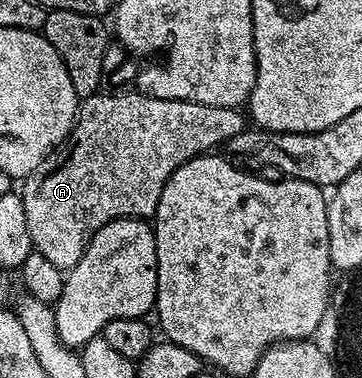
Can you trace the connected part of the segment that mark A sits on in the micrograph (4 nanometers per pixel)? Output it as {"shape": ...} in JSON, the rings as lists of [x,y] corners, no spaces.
{"shape":[[[98,91],[80,102],[77,120],[63,144],[35,171],[20,182],[19,192],[27,214],[27,231],[31,231],[33,248],[55,267],[74,269],[83,259],[83,251],[107,223],[124,217],[149,219],[159,207],[159,195],[167,179],[178,167],[193,157],[208,154],[216,145],[224,146],[247,127],[247,117],[240,108],[211,107],[207,103],[191,103],[175,99],[155,99],[146,93],[105,93]]]}

